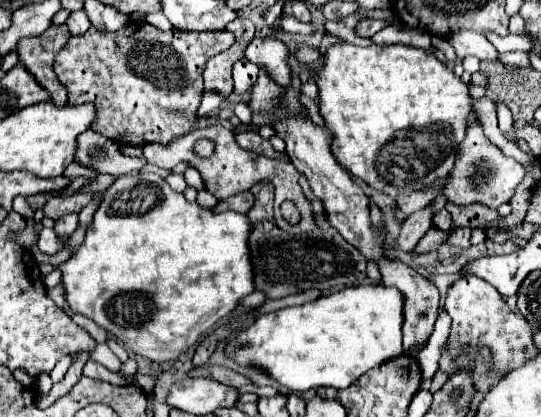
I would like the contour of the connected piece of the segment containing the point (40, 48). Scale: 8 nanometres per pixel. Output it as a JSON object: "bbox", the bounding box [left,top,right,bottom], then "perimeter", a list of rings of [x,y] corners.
{"bbox":[17,26,71,106],"perimeter":[[[51,26],[47,28],[41,36],[25,38],[17,42],[17,56],[19,64],[31,72],[31,76],[49,92],[51,102],[55,106],[67,104],[65,96],[65,86],[59,84],[55,72],[53,72],[53,63],[56,54],[63,49],[67,40],[71,38],[67,26]]]}

